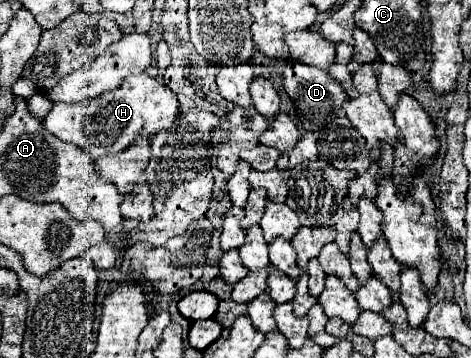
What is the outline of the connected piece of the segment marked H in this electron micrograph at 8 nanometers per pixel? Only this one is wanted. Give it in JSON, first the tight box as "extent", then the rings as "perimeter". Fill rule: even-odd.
{"extent":[45,73,179,159],"perimeter":[[[145,73],[129,75],[123,79],[121,87],[115,91],[107,91],[99,97],[81,103],[55,103],[53,109],[45,117],[45,127],[55,137],[69,141],[83,151],[87,151],[93,159],[101,155],[113,155],[127,149],[135,137],[153,137],[163,129],[169,129],[179,113],[177,95],[155,77]]]}

